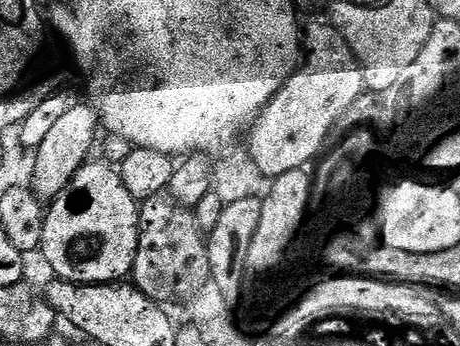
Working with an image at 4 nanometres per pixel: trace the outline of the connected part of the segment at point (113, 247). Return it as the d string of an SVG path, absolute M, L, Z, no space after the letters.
M88 161L69 181L67 188L60 195L50 200L45 214L45 233L41 256L51 266L52 276L65 283L117 283L131 275L131 266L137 257L137 241L139 240L139 208L140 204L125 189L125 181L121 181L118 170L110 162L95 163Z

